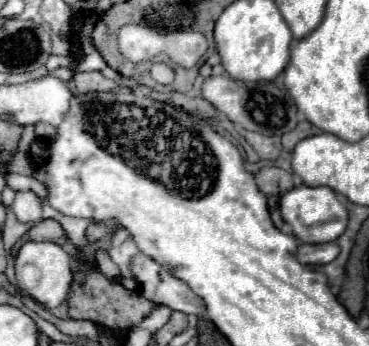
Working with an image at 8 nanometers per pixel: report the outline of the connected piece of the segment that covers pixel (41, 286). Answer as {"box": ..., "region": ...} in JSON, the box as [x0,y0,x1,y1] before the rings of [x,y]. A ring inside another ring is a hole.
{"box":[16,242,72,308],"region":[[[24,242],[16,256],[16,274],[18,288],[24,294],[32,296],[46,308],[56,308],[68,296],[68,288],[72,282],[72,256],[52,242]]]}

